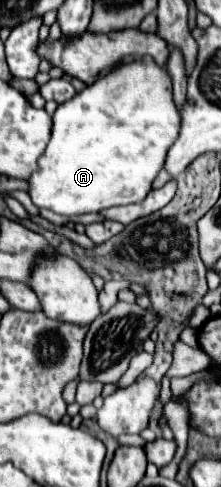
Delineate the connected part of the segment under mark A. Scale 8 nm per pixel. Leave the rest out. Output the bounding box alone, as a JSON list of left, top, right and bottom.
[26,58,180,218]

